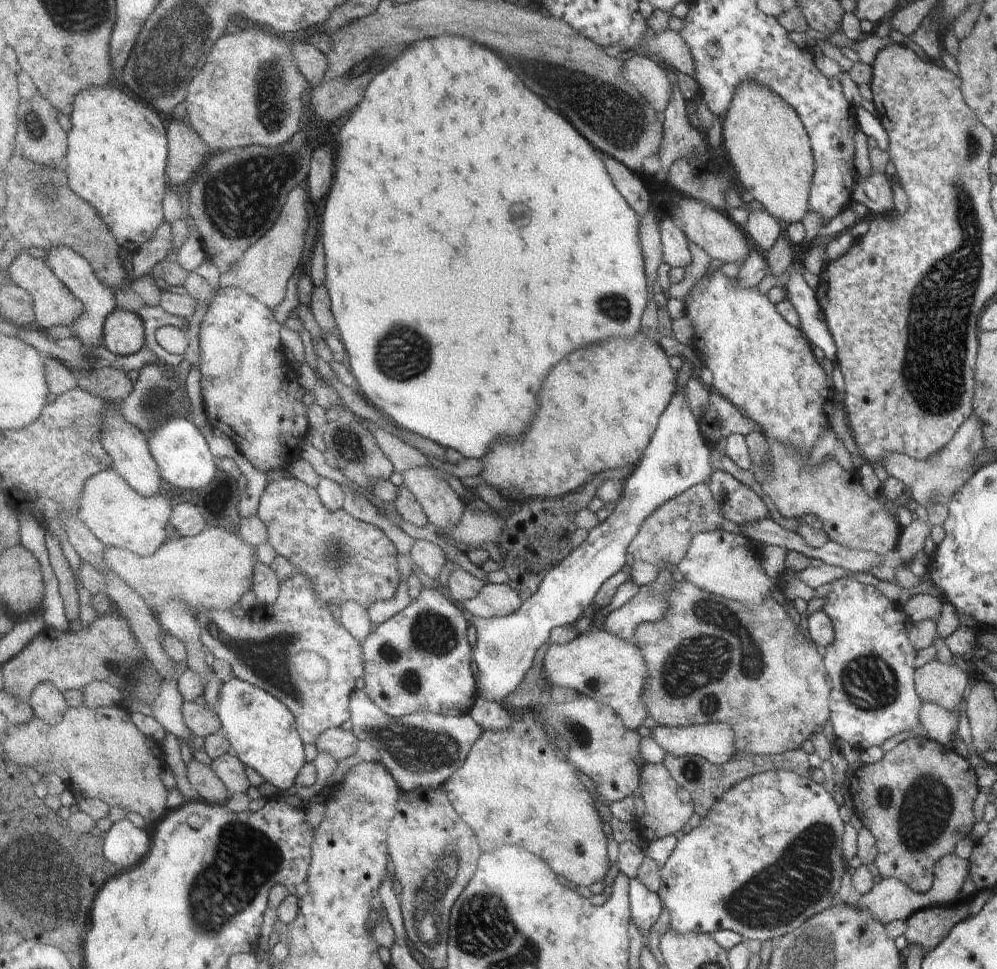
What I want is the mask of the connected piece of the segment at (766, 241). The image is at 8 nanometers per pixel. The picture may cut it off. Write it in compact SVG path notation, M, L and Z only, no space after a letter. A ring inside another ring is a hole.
M749 210L743 229L754 244L766 251L781 234L781 227L777 221L763 210Z

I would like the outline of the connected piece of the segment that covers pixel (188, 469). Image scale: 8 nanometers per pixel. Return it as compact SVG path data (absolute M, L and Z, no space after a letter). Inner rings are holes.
M190 418L168 419L150 432L148 443L152 455L160 466L162 478L174 487L181 490L201 490L201 488L209 487L209 484L216 479L218 471L216 457L212 453L208 439Z

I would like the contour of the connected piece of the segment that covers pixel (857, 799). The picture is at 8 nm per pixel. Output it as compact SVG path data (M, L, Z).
M927 736L912 737L885 751L881 760L857 767L847 781L854 814L875 839L874 864L880 878L897 879L916 893L929 890L932 866L942 856L953 853L955 843L969 836L974 824L972 804L979 789L974 765Z

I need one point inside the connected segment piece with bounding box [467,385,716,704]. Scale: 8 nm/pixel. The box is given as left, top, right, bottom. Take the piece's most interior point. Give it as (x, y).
(679, 457)

